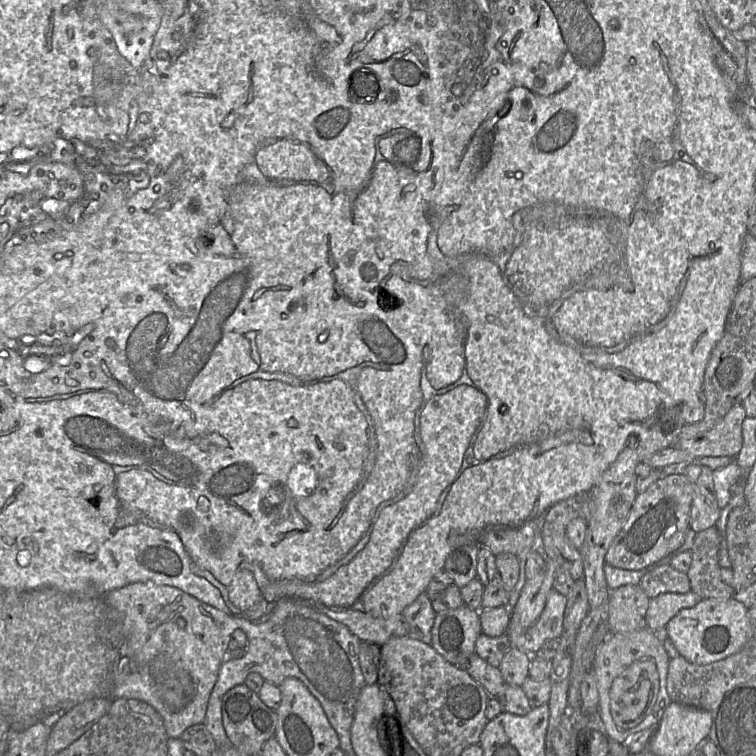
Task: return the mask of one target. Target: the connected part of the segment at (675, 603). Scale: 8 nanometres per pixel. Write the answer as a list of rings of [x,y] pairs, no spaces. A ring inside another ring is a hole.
[[[693,592],[664,593],[650,599],[646,612],[646,627],[655,631],[663,628],[680,610],[692,608],[703,599]]]

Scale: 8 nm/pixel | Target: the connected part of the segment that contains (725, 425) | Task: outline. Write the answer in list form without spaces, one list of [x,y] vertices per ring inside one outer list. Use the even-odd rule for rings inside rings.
[[[742,403],[735,404],[712,429],[673,445],[690,453],[693,458],[736,457],[743,443],[742,423],[746,418]]]

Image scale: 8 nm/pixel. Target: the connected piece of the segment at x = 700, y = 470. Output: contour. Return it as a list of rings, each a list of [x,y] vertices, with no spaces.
[[[689,464],[683,469],[683,474],[693,488],[690,528],[698,533],[714,526],[720,517],[721,509],[716,500],[713,470],[705,465]]]

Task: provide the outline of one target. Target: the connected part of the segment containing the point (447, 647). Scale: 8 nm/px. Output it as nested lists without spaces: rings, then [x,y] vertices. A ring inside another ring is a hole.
[[[465,604],[446,612],[437,613],[432,627],[431,646],[448,662],[465,667],[469,658],[476,653],[476,641],[481,631],[480,611],[473,610]]]

